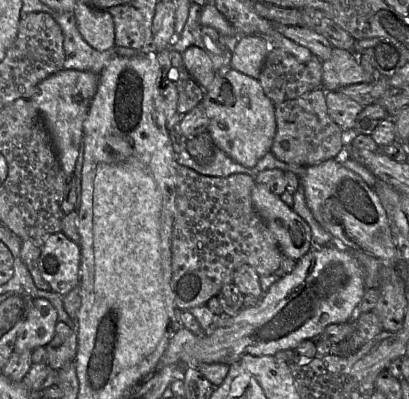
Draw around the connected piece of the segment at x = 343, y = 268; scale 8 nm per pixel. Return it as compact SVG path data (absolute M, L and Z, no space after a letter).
M333 244L313 246L297 261L291 273L279 278L269 287L256 306L241 309L233 316L217 316L212 328L202 334L196 335L185 328L174 331L160 359L160 365L178 364L183 367L212 363L231 365L244 355L274 356L280 350L294 349L304 340L315 340L328 325L350 322L357 314L365 291L363 270L349 250Z

